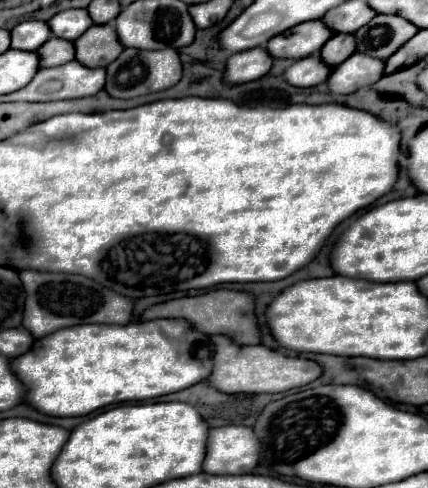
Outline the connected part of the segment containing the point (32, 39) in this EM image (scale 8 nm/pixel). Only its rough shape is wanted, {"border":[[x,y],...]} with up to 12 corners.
{"border":[[46,21],[12,29],[12,49],[36,51],[52,37]]}

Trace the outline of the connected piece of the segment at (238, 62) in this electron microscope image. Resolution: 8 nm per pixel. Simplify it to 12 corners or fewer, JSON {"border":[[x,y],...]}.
{"border":[[266,47],[234,53],[224,81],[248,83],[272,69]]}

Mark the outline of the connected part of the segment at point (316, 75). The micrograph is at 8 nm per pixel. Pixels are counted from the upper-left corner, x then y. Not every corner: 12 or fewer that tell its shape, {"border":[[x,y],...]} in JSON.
{"border":[[318,55],[294,61],[284,79],[294,87],[326,81],[330,69]]}

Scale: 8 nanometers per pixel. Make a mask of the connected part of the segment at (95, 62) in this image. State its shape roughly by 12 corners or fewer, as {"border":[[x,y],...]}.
{"border":[[92,25],[74,47],[88,67],[124,51],[112,25]]}

